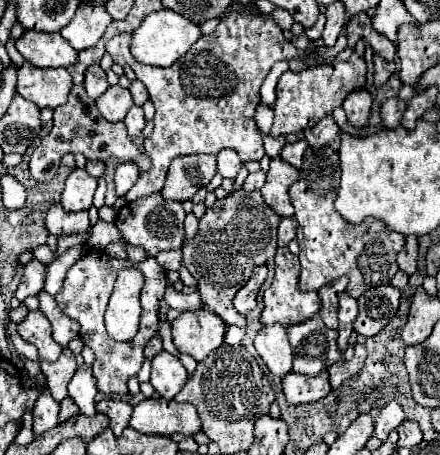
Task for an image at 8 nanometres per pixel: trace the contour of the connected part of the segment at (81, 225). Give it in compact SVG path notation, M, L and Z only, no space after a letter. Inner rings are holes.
M60 204L50 206L46 212L46 228L54 236L66 236L66 234L84 234L90 228L88 212L74 212L68 214L62 210Z

